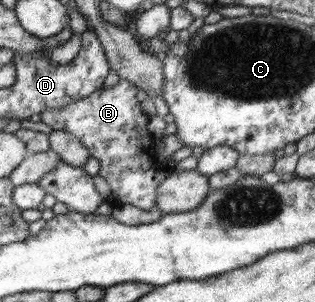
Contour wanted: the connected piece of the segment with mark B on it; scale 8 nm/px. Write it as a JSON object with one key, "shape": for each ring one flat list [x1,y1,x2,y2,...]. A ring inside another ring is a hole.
{"shape":[[127,80,115,86,98,90,56,110,45,110,41,121,54,130,60,129,73,134,89,150,90,157,100,163,98,176,110,185,111,196,116,204,130,204,140,210,156,207,158,186,168,177,168,172,154,164,154,138,148,132,148,116,137,100,137,88]]}

